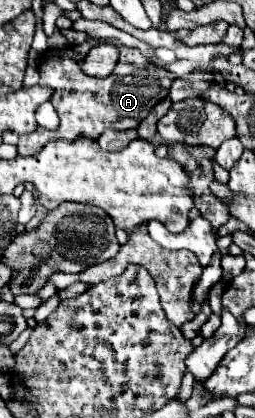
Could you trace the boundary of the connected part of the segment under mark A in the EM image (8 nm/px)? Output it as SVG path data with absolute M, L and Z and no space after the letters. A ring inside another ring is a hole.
M87 45L81 47L81 53L77 55L77 61L73 61L69 55L59 55L59 57L45 57L39 65L41 85L53 87L53 97L51 103L55 111L59 113L61 125L55 131L47 129L37 129L35 133L27 135L27 141L19 141L17 149L19 155L29 155L37 153L45 141L53 139L67 139L73 141L79 135L89 135L97 137L99 129L103 131L105 127L125 131L125 129L135 129L147 115L149 111L157 105L157 101L163 101L169 95L171 83L177 79L177 75L171 75L167 69L151 69L151 67L117 67L113 75L105 79L89 77L81 73L79 65L83 61L83 55L87 53Z

